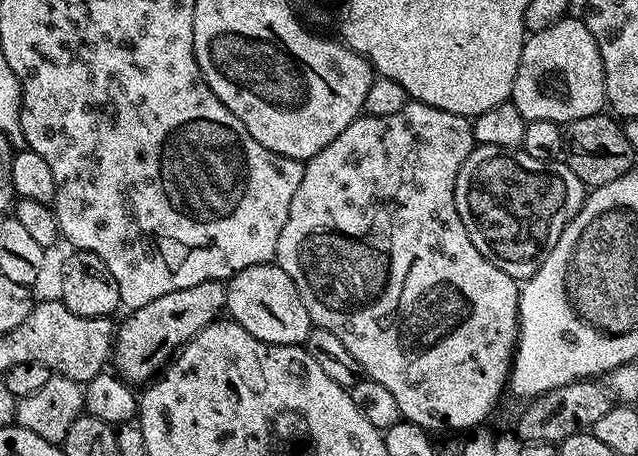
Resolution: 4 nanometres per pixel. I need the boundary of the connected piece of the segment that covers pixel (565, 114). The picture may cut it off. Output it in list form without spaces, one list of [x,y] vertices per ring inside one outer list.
[[[567,18],[548,26],[548,30],[531,32],[520,54],[520,66],[516,70],[512,103],[525,120],[556,122],[563,126],[573,120],[599,115],[607,107],[606,83],[604,82],[604,62],[596,46],[596,38],[588,30],[585,19]]]

